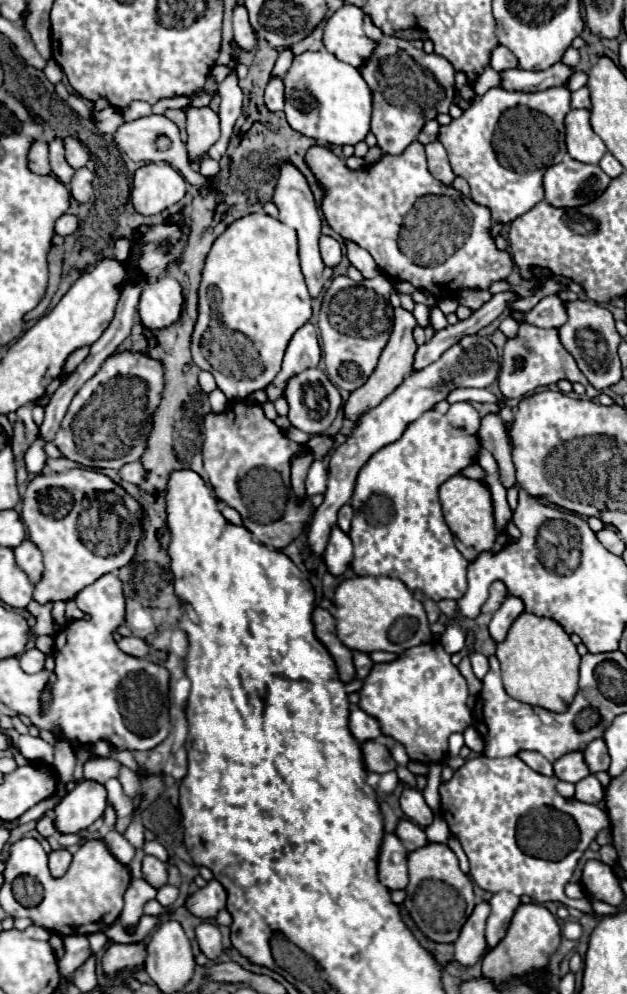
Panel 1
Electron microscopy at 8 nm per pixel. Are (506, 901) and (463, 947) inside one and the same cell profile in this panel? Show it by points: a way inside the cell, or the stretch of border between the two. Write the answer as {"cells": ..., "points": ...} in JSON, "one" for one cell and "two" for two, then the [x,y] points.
{"cells":"two","points":[[489,902],[490,915],[488,916],[485,927],[485,937],[487,947],[489,948],[489,950]]}

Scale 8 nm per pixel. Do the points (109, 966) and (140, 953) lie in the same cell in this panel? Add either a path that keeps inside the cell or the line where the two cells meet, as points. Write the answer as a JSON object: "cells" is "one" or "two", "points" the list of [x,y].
{"cells":"one","points":[[124,961]]}

